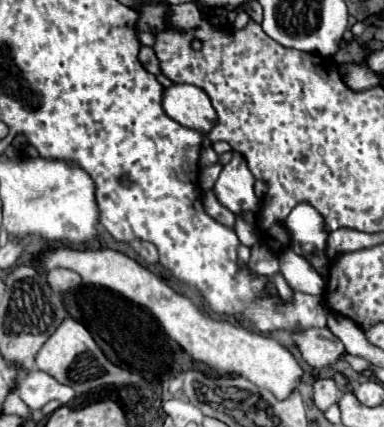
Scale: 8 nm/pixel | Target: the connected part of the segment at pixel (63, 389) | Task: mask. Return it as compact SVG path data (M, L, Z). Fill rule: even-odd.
M31 371L31 373L27 373L19 381L17 391L19 391L21 401L31 411L41 409L43 405L47 405L53 399L57 399L61 403L69 403L75 397L75 391L71 387L61 385L59 381L55 381L51 375L43 373L43 371Z

